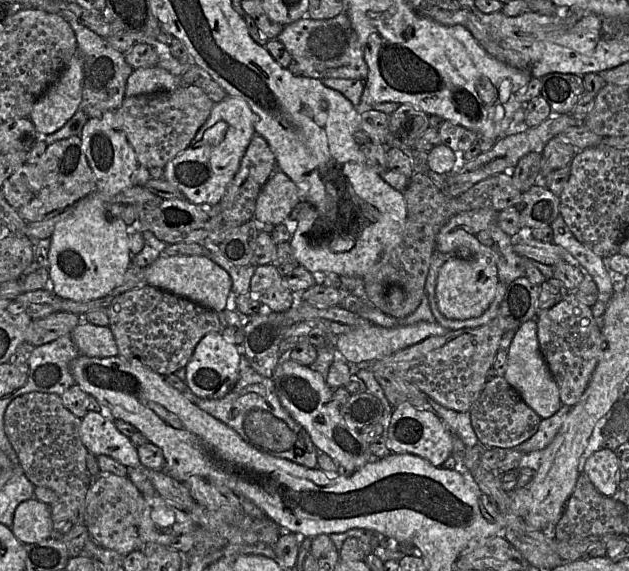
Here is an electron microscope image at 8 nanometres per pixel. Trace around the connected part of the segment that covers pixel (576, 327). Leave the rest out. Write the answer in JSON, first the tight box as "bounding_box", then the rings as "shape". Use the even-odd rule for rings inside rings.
{"bounding_box":[537,292,605,406],"shape":[[[574,292],[537,314],[540,351],[558,388],[561,404],[573,406],[581,398],[605,349],[605,338],[595,323],[591,307],[581,303]]]}

